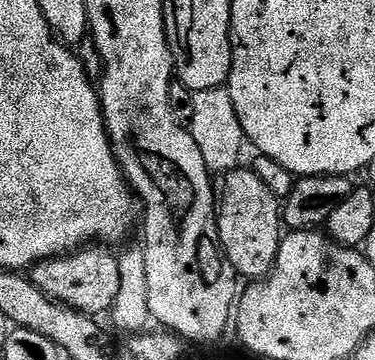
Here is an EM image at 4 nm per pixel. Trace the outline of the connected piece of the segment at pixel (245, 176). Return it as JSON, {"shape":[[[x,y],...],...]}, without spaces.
{"shape":[[[238,167],[224,174],[219,185],[217,239],[228,268],[245,279],[264,279],[273,270],[283,236],[283,205],[252,168]]]}

